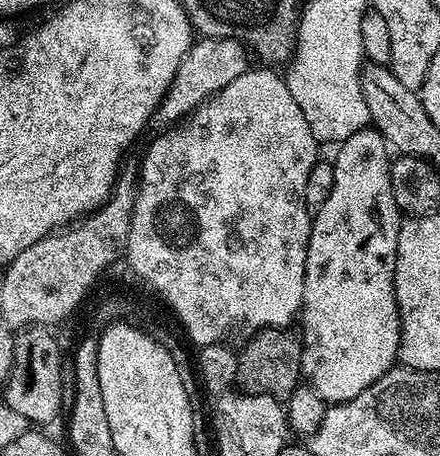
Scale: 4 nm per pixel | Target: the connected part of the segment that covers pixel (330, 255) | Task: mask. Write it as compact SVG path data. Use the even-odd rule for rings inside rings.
M373 125L352 133L337 151L338 156L332 159L332 193L328 193L328 201L324 201L324 205L312 215L300 312L302 373L305 382L330 405L348 402L384 377L384 373L395 366L402 336L402 315L398 312L394 292L394 270L404 215L392 193L391 152L386 139Z

